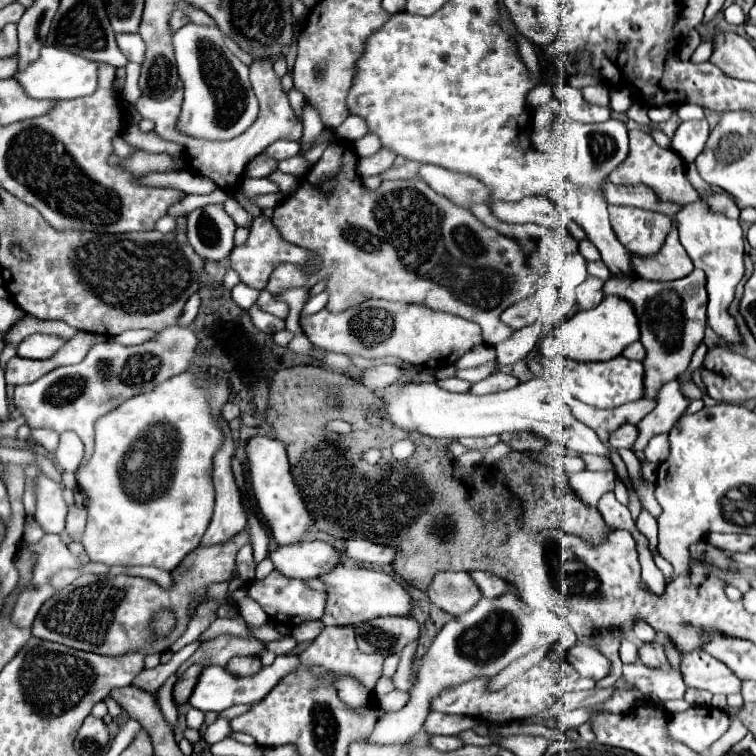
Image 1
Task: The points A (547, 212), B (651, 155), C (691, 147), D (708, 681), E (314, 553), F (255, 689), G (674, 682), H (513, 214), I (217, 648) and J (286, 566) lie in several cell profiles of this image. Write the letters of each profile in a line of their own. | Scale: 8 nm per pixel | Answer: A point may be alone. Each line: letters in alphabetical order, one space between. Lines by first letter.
A H
B
C
D
E J
F
G
I

